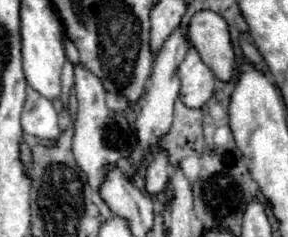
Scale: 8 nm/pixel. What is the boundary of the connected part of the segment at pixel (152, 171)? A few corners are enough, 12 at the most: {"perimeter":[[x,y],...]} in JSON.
{"perimeter":[[161,150],[147,166],[145,190],[151,198],[165,190],[173,166]]}

